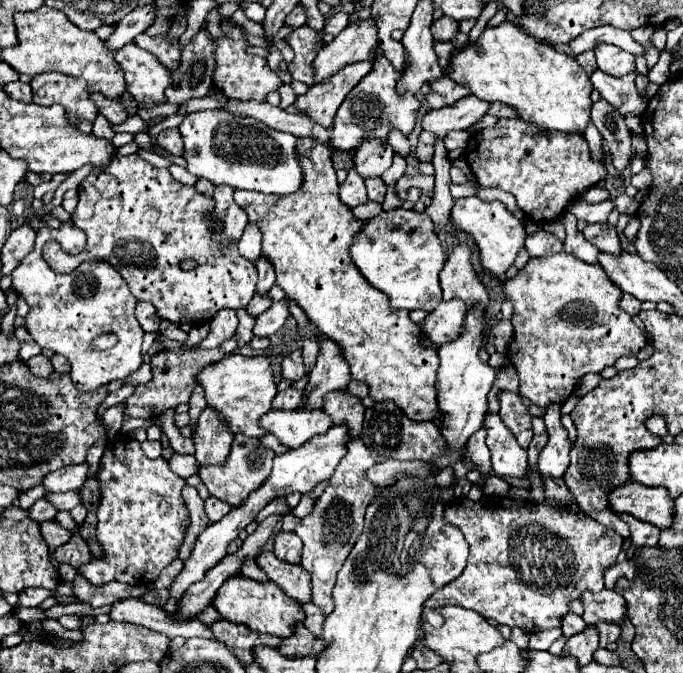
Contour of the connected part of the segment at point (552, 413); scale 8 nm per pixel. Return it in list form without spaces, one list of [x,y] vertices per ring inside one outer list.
[[[558,402],[546,406],[544,420],[546,420],[546,430],[550,434],[550,444],[546,444],[538,456],[538,470],[542,478],[562,478],[570,464],[568,452],[572,444],[568,442],[568,432],[562,426],[560,416],[562,416],[562,406]]]

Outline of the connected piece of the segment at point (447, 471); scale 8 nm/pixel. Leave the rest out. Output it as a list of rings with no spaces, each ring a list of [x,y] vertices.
[[[450,466],[442,468],[434,477],[436,485],[440,488],[448,487],[452,484],[454,472]]]

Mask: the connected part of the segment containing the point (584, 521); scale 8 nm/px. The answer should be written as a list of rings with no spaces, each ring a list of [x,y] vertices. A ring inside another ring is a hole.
[[[484,496],[478,502],[470,498],[454,500],[444,508],[448,524],[458,526],[470,544],[468,564],[456,580],[434,592],[424,606],[464,606],[476,610],[484,618],[492,618],[498,624],[510,628],[522,628],[540,632],[546,628],[558,628],[562,616],[568,612],[568,604],[582,596],[584,590],[600,592],[604,588],[604,570],[616,564],[616,556],[622,548],[622,536],[614,530],[590,520],[582,514],[578,504],[558,504],[548,500],[546,504],[516,502],[514,498],[492,498]]]

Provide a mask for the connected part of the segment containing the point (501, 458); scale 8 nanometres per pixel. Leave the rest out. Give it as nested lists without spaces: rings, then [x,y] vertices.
[[[486,414],[486,444],[492,454],[492,466],[498,476],[508,478],[526,478],[528,456],[522,446],[514,440],[508,428],[502,424],[500,416]]]

